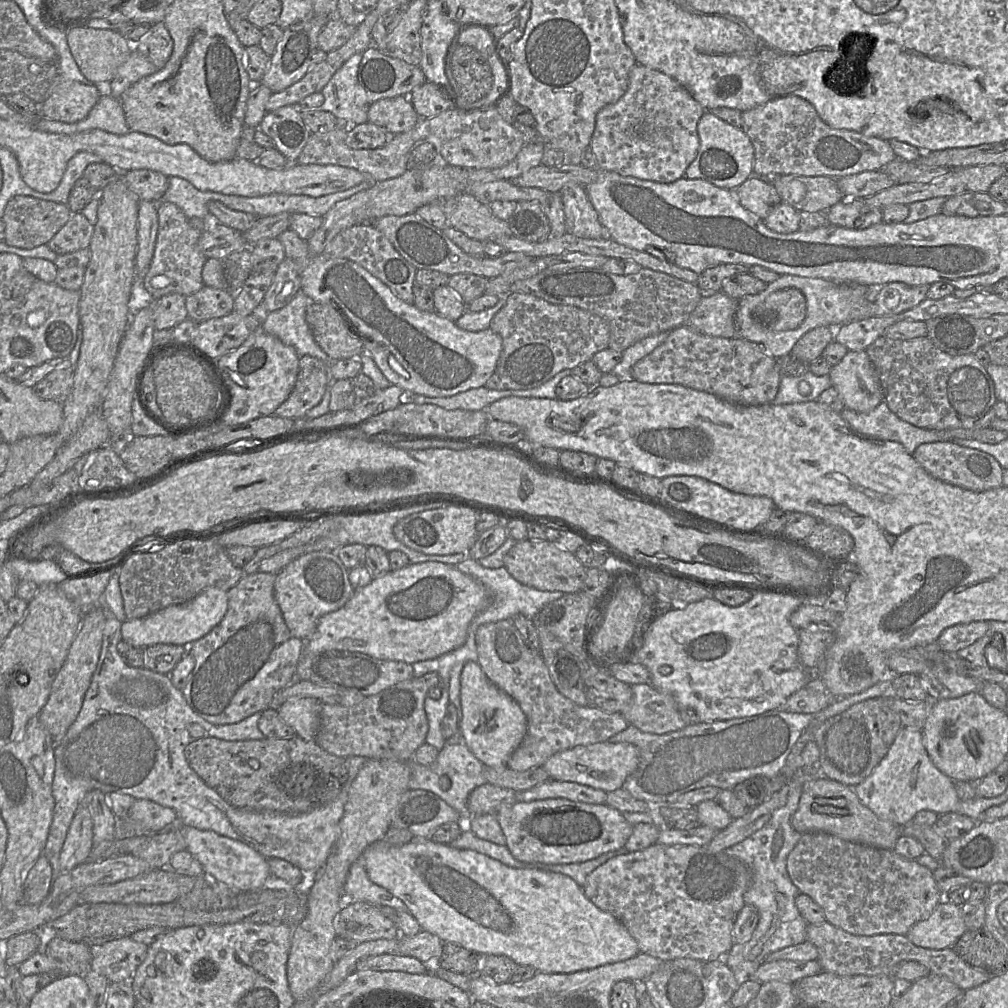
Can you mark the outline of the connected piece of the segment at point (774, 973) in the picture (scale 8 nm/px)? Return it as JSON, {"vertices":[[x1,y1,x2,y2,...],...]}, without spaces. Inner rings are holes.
{"vertices":[[775,960,764,962,754,973,752,979,761,984,769,981,795,983,820,971,821,966,817,960]]}

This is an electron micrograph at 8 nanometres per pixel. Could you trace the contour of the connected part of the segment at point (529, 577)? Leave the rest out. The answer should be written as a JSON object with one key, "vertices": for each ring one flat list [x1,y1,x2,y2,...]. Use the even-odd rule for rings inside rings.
{"vertices":[[525,539,509,550,504,558,507,571,521,584,542,591,561,591,575,593,583,589,587,568,575,554,546,540]]}

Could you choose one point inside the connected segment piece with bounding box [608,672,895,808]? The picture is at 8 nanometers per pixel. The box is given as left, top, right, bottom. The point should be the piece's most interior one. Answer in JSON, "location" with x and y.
{"location":[723,753]}

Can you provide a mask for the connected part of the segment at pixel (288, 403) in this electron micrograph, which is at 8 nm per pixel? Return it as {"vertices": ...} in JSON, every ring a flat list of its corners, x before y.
{"vertices":[[310,355,301,356,295,386,274,414,291,419,307,417,307,412,321,402,332,381,327,363]]}

